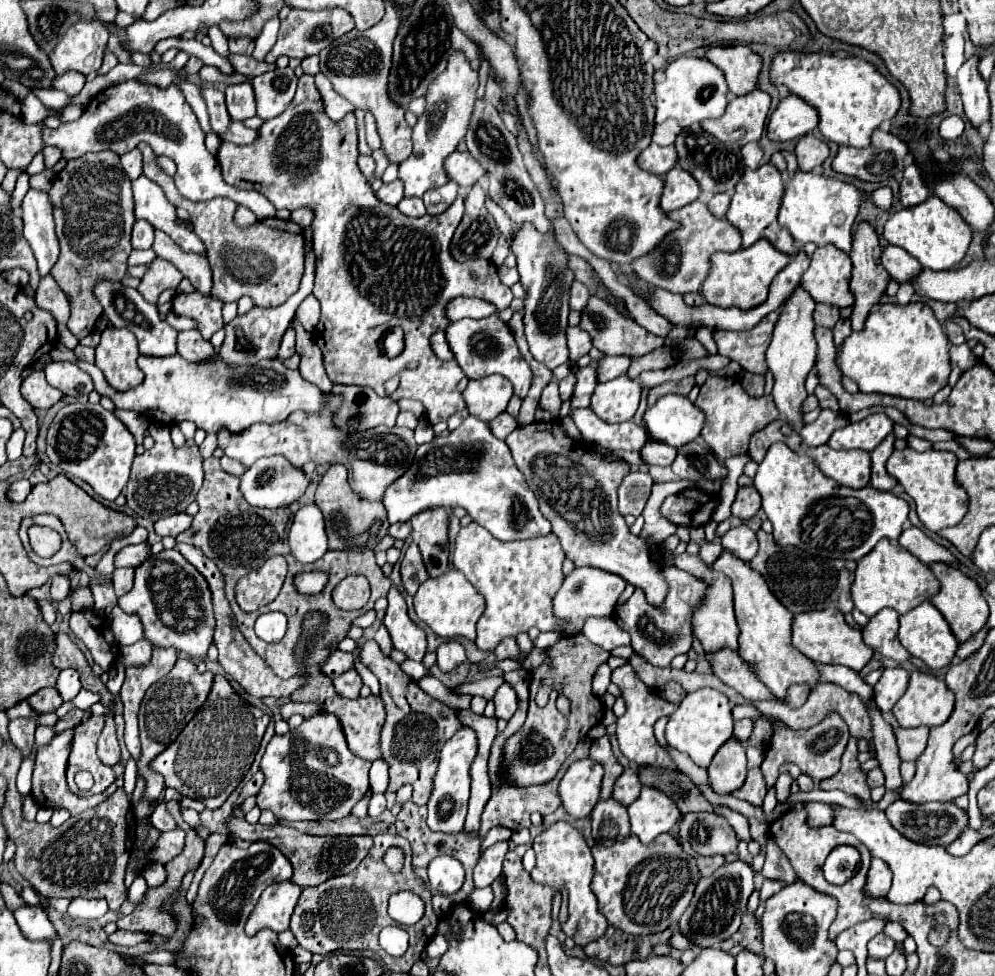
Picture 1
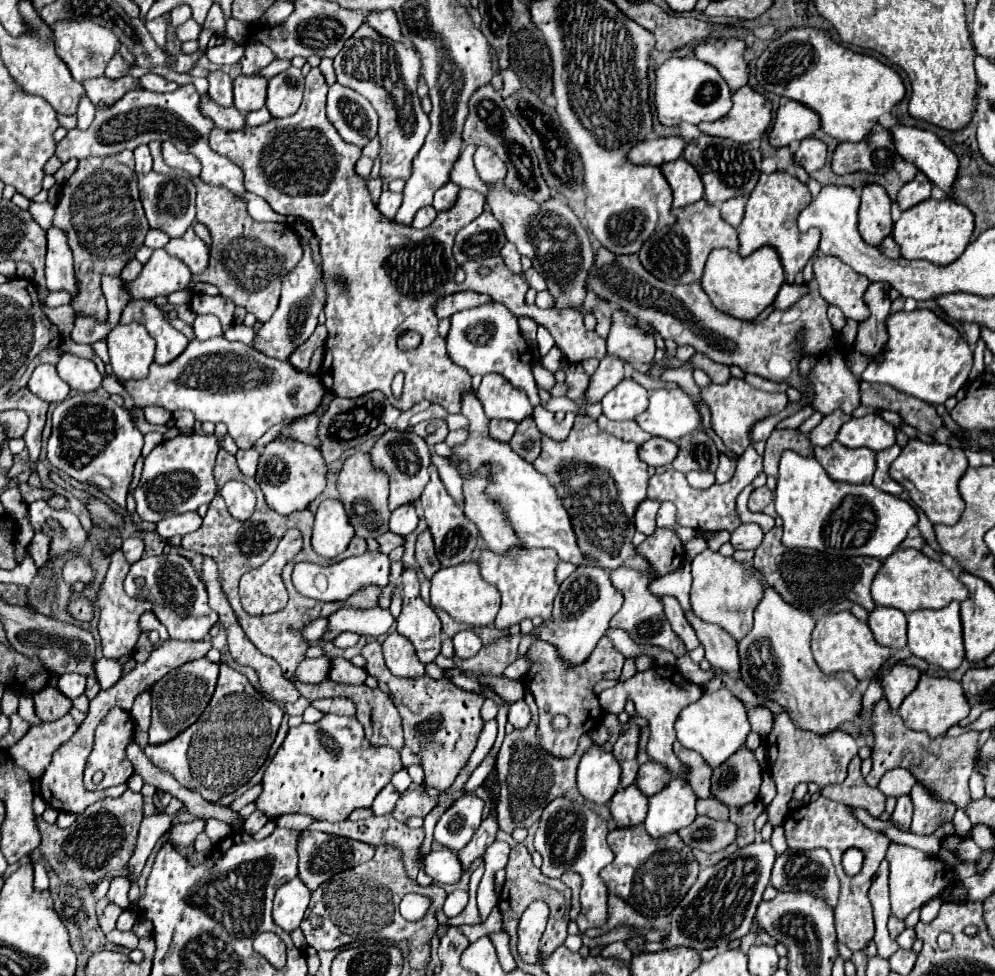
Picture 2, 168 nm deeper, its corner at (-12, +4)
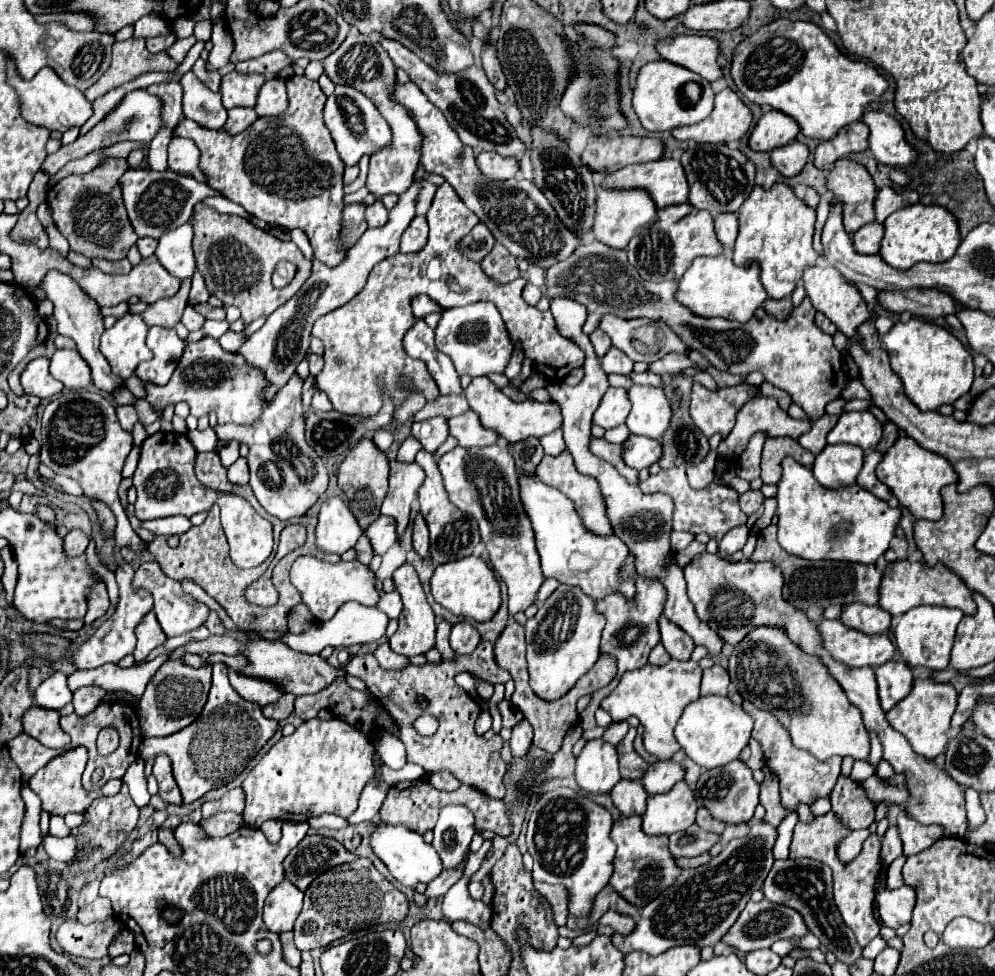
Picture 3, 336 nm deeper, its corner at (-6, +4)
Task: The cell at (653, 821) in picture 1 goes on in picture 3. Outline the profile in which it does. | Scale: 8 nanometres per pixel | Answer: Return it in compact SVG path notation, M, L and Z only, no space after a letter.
M686 782L674 784L670 792L648 796L648 808L642 816L642 832L648 836L674 834L694 824L698 802Z

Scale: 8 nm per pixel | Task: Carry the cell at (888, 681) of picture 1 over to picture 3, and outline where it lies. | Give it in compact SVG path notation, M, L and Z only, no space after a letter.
M888 660L876 668L878 696L884 712L888 712L898 700L902 700L912 690L912 670L906 662Z

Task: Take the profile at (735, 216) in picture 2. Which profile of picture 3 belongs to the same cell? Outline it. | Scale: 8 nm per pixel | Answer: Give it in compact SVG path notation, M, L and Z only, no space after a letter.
M722 212L716 216L716 234L718 240L722 240L724 248L732 250L734 240L738 236L738 218L734 212Z

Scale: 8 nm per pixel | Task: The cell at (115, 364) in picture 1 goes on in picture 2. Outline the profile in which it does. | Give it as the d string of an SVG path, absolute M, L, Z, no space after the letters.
M132 322L126 326L118 324L108 334L108 354L110 354L110 366L118 378L140 380L148 376L148 366L154 362L154 340L140 322Z

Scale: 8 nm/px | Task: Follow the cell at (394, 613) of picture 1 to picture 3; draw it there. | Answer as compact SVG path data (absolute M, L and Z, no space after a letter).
M402 564L396 572L394 572L394 584L396 584L396 590L400 592L402 596L402 602L404 602L404 608L400 612L400 618L398 618L398 630L394 632L394 636L388 640L390 642L390 648L398 654L404 654L404 656L416 656L416 654L428 654L432 648L434 648L434 632L436 632L436 624L434 624L434 612L430 608L430 604L426 602L426 596L424 596L424 590L420 586L420 580L418 580L418 574L416 570L410 566L410 564Z

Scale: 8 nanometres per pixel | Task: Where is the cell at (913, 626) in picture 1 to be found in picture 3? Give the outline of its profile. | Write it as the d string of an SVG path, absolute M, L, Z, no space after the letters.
M916 606L900 616L894 634L896 646L904 656L908 666L926 666L930 670L946 670L950 660L950 650L954 642L956 626L962 618L962 610L958 608L944 608L944 606Z

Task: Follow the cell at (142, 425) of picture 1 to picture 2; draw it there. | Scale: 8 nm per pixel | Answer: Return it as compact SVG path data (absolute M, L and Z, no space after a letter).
M150 432L150 434L146 434L146 436L144 436L144 446L141 455L146 458L148 452L150 452L154 446L158 446L160 442L162 442L162 432Z

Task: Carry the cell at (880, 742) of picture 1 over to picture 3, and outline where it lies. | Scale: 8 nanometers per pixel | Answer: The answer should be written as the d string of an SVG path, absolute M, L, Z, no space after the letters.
M890 824L888 832L882 838L882 860L888 866L896 856L902 854L902 840L900 840L900 830L896 824Z

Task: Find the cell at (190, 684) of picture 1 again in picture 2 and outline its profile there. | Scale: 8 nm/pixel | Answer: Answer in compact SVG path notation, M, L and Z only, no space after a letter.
M200 658L182 664L180 668L174 668L172 672L168 672L168 676L164 676L164 680L158 680L152 686L152 724L148 730L150 744L162 744L166 740L172 740L188 726L192 726L210 702L216 678L218 678L218 664L210 662L208 658Z

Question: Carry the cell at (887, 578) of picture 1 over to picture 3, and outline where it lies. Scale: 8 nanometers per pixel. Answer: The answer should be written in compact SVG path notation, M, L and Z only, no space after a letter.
M896 560L890 562L884 570L880 592L878 592L878 604L892 614L892 618L902 616L914 606L920 604L936 604L936 606L948 606L948 608L960 608L964 614L974 614L976 604L972 600L972 592L966 588L966 584L946 566L936 564L928 566L924 562L910 562L910 560Z

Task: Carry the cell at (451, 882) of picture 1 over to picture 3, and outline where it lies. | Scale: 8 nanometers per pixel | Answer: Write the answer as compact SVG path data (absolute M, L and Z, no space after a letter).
M380 822L374 836L372 836L372 848L374 848L376 856L388 866L390 874L398 882L402 882L404 886L414 888L418 882L428 884L434 878L438 878L440 872L442 872L442 860L440 860L438 852L434 850L434 846L426 844L418 832L410 832L408 828L386 826L386 824Z

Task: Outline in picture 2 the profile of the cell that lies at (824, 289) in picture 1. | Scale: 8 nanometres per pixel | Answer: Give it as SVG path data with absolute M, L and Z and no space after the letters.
M822 256L814 262L814 278L818 282L820 296L838 306L846 318L862 322L870 316L868 306L864 304L864 292L870 286L866 276L852 272L836 256Z

